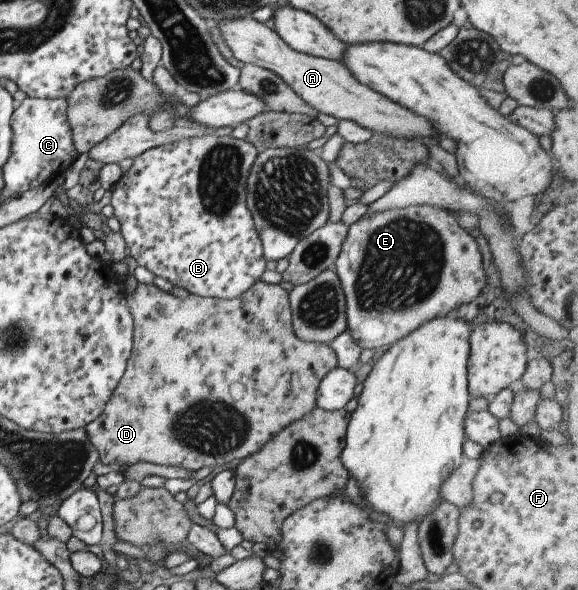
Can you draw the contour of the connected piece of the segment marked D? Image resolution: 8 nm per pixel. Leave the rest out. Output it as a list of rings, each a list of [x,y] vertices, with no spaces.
[[[262,280],[256,281],[246,292],[242,292],[240,296],[231,299],[221,299],[212,297],[201,297],[189,294],[184,299],[179,299],[168,292],[164,292],[152,283],[138,283],[134,291],[130,294],[124,294],[126,298],[126,308],[132,316],[132,348],[130,348],[130,356],[126,362],[126,368],[116,384],[116,388],[112,390],[110,398],[106,400],[102,412],[96,416],[92,422],[84,426],[86,438],[88,442],[94,446],[98,460],[102,464],[123,465],[127,468],[138,462],[150,462],[151,464],[162,466],[182,466],[184,470],[200,470],[200,468],[208,468],[224,466],[225,464],[237,463],[244,457],[250,456],[260,450],[260,446],[264,446],[284,427],[296,420],[300,420],[304,414],[308,414],[310,410],[316,407],[314,396],[316,396],[316,388],[320,384],[320,378],[332,368],[337,366],[336,354],[330,348],[330,345],[316,341],[298,340],[293,333],[291,323],[291,310],[288,304],[288,293],[278,284],[270,285]]]

